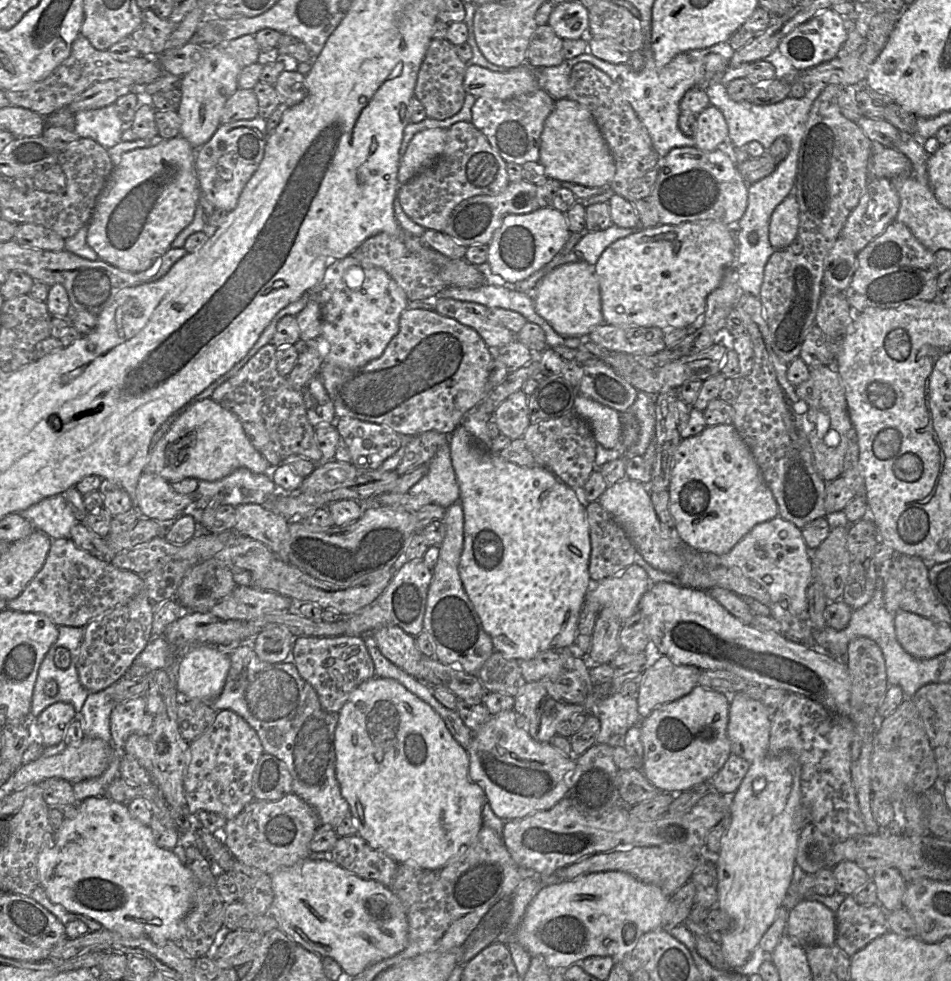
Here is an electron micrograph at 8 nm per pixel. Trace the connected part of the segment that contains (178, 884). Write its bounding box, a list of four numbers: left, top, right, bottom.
[38,796,192,944]

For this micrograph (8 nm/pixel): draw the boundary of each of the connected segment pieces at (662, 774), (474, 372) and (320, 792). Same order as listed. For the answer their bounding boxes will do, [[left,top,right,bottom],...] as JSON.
[[639,685,730,793],[318,308,492,436],[210,642,350,828]]

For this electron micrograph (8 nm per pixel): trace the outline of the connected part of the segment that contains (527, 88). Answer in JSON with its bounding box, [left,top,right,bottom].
[463,64,538,100]

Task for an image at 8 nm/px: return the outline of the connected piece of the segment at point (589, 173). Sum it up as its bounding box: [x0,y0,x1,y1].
[539,98,616,187]

